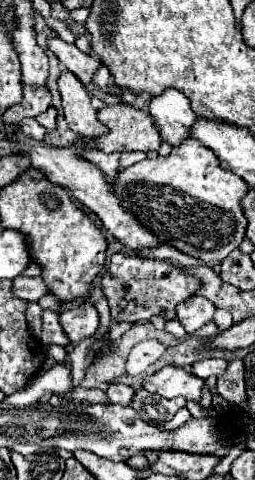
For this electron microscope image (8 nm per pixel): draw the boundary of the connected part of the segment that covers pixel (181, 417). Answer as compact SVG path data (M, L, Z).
M182 408L170 422L166 422L164 426L160 426L162 430L166 430L166 432L172 432L172 430L176 430L176 428L180 428L182 424L186 424L190 420L190 412L186 410L186 408Z

